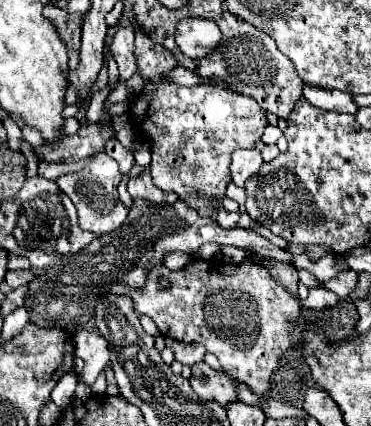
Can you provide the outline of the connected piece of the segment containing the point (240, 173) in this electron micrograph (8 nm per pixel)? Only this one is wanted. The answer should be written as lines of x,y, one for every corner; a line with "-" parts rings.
240,149
234,153
232,159
232,181
238,187
244,187
246,179
250,179
252,175
256,175
256,171
262,165
262,155
256,149

